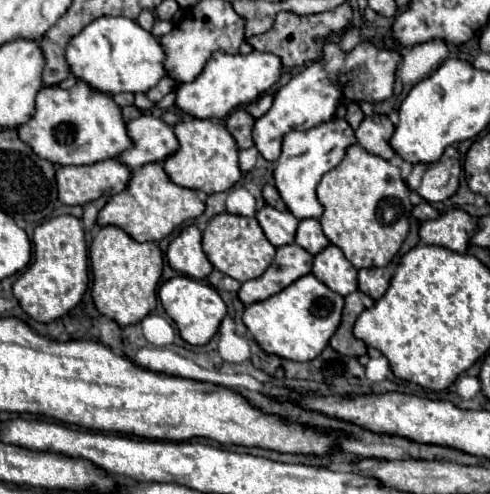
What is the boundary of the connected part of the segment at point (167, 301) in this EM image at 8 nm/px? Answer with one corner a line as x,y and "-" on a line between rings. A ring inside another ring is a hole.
178,275
170,281
166,281
160,287
158,295
160,295
160,301
162,301
166,313
176,323
180,337
190,345
206,345
214,337
214,333
218,331
222,319
226,317
226,305
222,301
222,297
206,281
196,281
192,277

